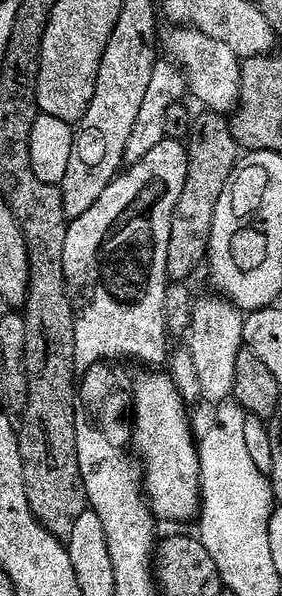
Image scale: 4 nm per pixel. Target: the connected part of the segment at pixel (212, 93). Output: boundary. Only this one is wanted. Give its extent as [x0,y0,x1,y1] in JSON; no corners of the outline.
[162,27,241,115]

